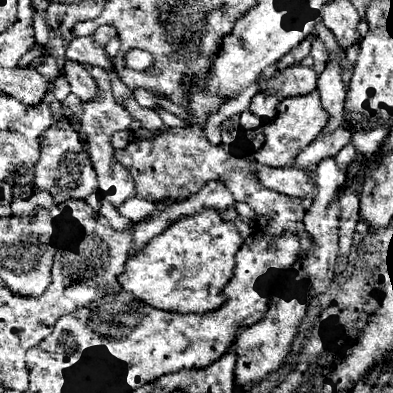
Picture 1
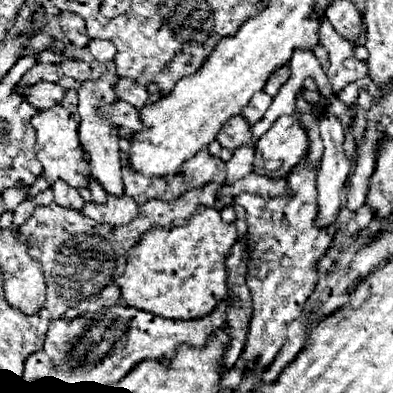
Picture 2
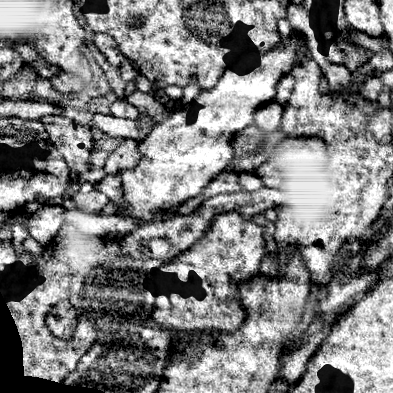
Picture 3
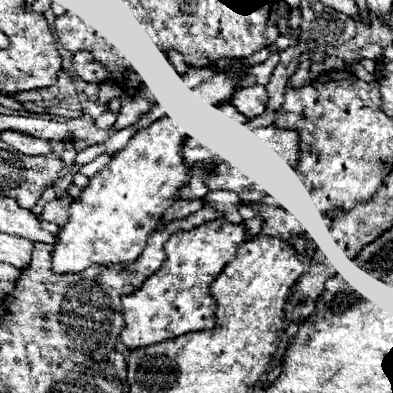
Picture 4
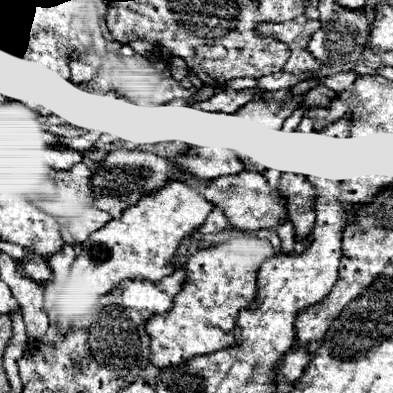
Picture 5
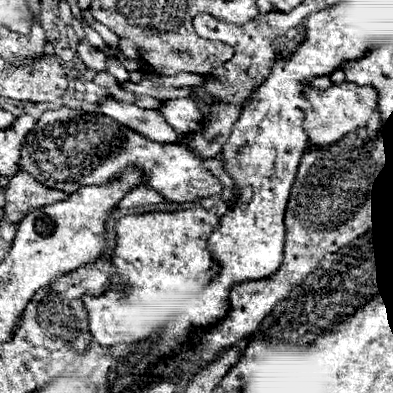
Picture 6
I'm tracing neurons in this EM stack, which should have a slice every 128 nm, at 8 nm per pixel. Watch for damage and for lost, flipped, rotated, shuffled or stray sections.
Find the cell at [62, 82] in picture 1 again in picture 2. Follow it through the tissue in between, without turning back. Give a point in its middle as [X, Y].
[42, 96]

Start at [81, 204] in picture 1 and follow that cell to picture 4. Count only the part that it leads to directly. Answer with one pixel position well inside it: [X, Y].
[58, 211]

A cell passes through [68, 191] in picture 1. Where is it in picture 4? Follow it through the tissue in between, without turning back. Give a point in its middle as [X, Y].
[26, 145]

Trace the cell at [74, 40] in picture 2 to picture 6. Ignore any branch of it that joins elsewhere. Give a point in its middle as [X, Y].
[93, 58]

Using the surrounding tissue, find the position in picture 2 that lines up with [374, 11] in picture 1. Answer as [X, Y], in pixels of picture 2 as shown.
[381, 25]

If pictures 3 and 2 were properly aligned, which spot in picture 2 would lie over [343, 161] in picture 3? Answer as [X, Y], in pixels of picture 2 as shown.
[315, 151]

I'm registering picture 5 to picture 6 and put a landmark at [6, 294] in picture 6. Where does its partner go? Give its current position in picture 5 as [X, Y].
[60, 324]

